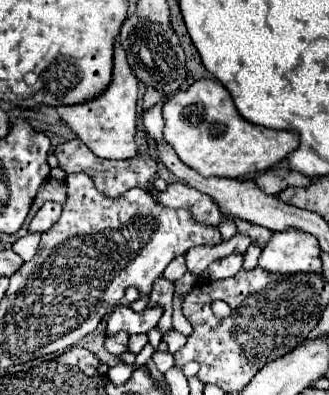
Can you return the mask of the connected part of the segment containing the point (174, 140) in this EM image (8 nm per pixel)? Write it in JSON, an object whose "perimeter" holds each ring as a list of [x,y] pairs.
{"perimeter":[[[199,79],[187,91],[177,91],[175,95],[171,95],[169,101],[163,105],[163,119],[165,119],[165,129],[163,129],[165,141],[175,149],[175,153],[187,167],[199,171],[201,175],[253,177],[257,173],[273,169],[299,145],[297,131],[277,131],[245,121],[235,109],[229,91],[221,83],[211,79]]]}

